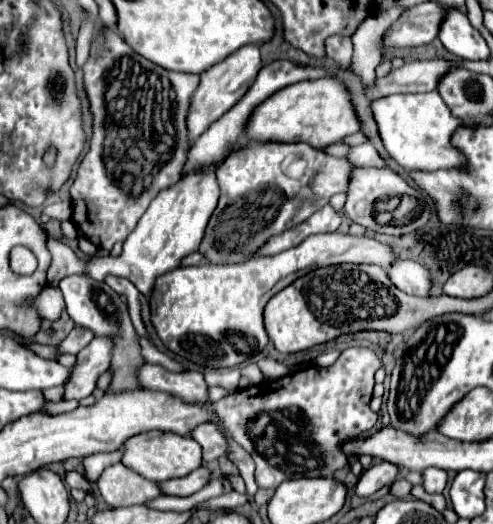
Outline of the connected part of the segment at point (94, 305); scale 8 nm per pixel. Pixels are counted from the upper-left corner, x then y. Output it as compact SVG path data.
M88 274L66 276L60 282L60 290L64 294L66 312L74 320L74 324L90 328L96 336L112 336L114 338L114 352L112 352L112 364L110 364L114 370L114 378L112 378L112 386L108 390L138 388L136 370L140 364L144 364L144 358L140 354L140 346L136 342L136 330L132 326L128 310L120 302L118 294L106 282L96 282L94 278L88 278Z

